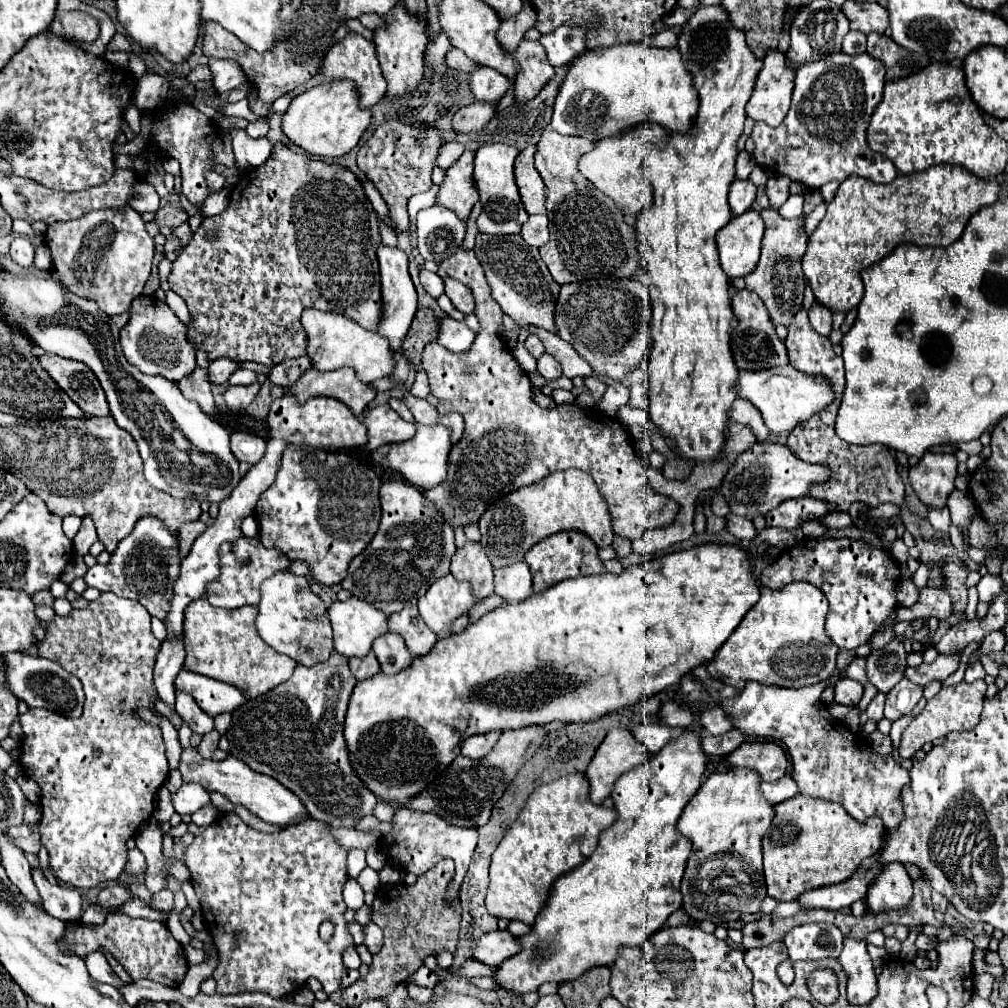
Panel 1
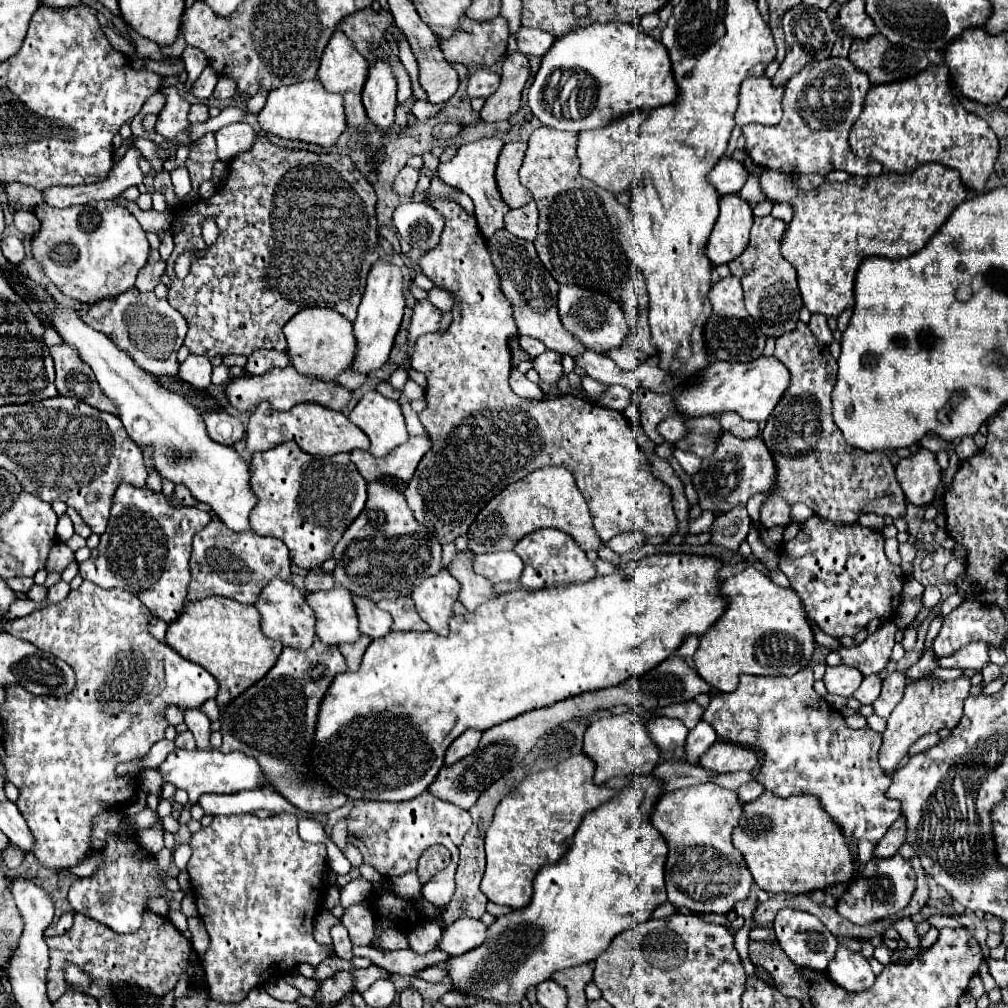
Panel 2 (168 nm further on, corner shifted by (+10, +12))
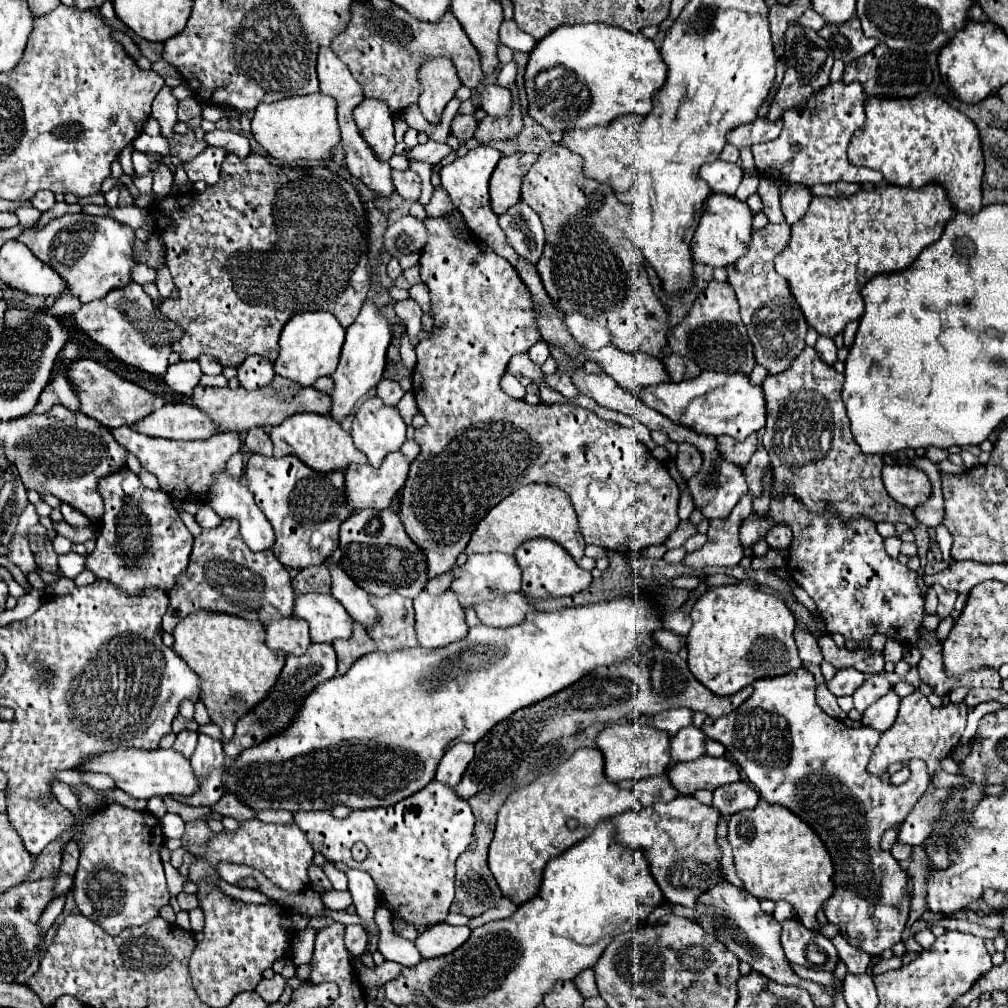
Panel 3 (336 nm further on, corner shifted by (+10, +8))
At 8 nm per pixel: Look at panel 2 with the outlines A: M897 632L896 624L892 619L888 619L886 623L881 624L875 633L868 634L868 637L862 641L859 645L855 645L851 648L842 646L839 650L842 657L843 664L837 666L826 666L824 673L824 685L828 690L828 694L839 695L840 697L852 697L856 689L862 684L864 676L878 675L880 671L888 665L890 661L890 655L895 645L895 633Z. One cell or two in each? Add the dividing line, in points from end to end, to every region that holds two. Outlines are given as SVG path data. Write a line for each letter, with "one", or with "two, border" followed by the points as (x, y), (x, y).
A: two, border (843, 664), (853, 666), (865, 675)

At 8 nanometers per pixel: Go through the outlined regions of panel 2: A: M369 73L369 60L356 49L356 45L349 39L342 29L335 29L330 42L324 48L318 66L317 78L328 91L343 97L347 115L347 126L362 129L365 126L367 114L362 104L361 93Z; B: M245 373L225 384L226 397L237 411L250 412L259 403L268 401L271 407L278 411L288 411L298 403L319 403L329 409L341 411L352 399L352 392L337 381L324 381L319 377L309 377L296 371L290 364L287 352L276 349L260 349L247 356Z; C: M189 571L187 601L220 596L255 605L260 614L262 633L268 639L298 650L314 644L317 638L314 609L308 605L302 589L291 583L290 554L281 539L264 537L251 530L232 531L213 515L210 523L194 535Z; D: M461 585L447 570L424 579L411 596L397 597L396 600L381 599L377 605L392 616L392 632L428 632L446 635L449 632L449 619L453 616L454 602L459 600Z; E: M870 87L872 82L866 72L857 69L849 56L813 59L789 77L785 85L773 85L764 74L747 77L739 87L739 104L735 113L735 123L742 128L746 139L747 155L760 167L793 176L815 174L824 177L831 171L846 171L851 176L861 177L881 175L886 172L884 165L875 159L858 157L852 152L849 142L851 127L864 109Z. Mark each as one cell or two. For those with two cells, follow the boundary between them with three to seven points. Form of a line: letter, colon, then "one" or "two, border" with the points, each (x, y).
A: one
B: two, border (290, 364), (282, 367), (273, 367), (257, 375), (245, 373)
C: two, border (290, 581), (274, 575), (259, 591), (255, 604)
D: two, border (411, 596), (410, 598), (413, 601), (417, 614), (431, 630)
E: two, border (785, 85), (780, 102), (782, 110), (780, 119), (775, 124), (749, 122), (742, 128)

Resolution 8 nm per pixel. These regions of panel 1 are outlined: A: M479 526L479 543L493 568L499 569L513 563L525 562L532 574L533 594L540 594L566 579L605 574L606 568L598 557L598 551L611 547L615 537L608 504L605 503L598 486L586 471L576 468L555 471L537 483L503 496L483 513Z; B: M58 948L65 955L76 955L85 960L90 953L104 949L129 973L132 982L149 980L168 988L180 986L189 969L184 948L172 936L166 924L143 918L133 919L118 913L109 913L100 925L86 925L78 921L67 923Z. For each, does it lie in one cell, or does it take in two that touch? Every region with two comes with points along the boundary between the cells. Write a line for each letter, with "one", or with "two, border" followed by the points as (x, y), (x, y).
A: two, border (598, 549), (583, 532), (561, 530), (536, 542), (524, 554), (523, 559), (525, 561)
B: one

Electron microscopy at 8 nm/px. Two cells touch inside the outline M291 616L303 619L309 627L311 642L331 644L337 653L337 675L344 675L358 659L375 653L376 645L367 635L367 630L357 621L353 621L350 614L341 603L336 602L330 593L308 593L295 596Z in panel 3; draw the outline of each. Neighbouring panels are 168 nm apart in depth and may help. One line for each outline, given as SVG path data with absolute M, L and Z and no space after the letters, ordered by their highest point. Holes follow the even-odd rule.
M330 593L295 596L291 616L308 624L311 642L331 644L352 635L352 617Z
M353 621L352 635L349 639L339 639L331 645L337 653L337 675L340 676L348 672L358 659L377 650L376 645L367 635L366 628L357 621Z

